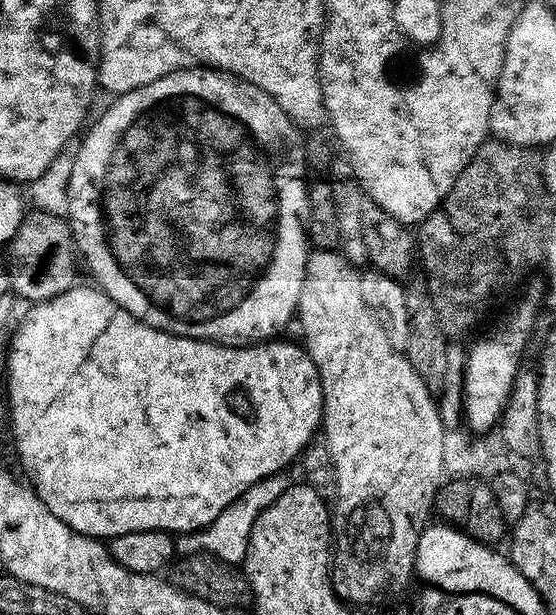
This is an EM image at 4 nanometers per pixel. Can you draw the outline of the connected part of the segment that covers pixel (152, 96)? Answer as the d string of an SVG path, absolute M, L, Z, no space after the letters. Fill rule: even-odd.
M190 69L188 71L176 71L159 81L151 81L151 85L143 85L139 89L129 91L125 95L116 96L112 100L114 103L94 121L93 127L97 131L121 131L121 136L117 139L117 148L113 151L113 160L108 163L105 159L88 159L84 153L78 154L77 159L71 165L71 185L69 186L69 213L67 222L73 228L73 237L77 245L78 252L83 256L83 263L89 266L89 271L94 275L96 286L110 295L117 304L127 313L131 313L137 319L142 319L147 325L151 325L156 331L170 331L172 335L186 335L189 339L208 339L210 343L219 343L226 347L243 347L246 345L256 345L262 341L272 340L289 322L294 322L297 314L297 302L299 293L303 289L303 277L305 276L305 266L309 260L311 244L307 234L307 220L309 217L309 192L307 190L306 180L301 180L307 175L305 165L305 144L303 142L302 132L296 123L292 123L275 105L273 98L263 89L251 85L242 79L236 79L234 75L226 75L224 71L215 71L212 69ZM105 191L105 223L101 220L101 194Z

